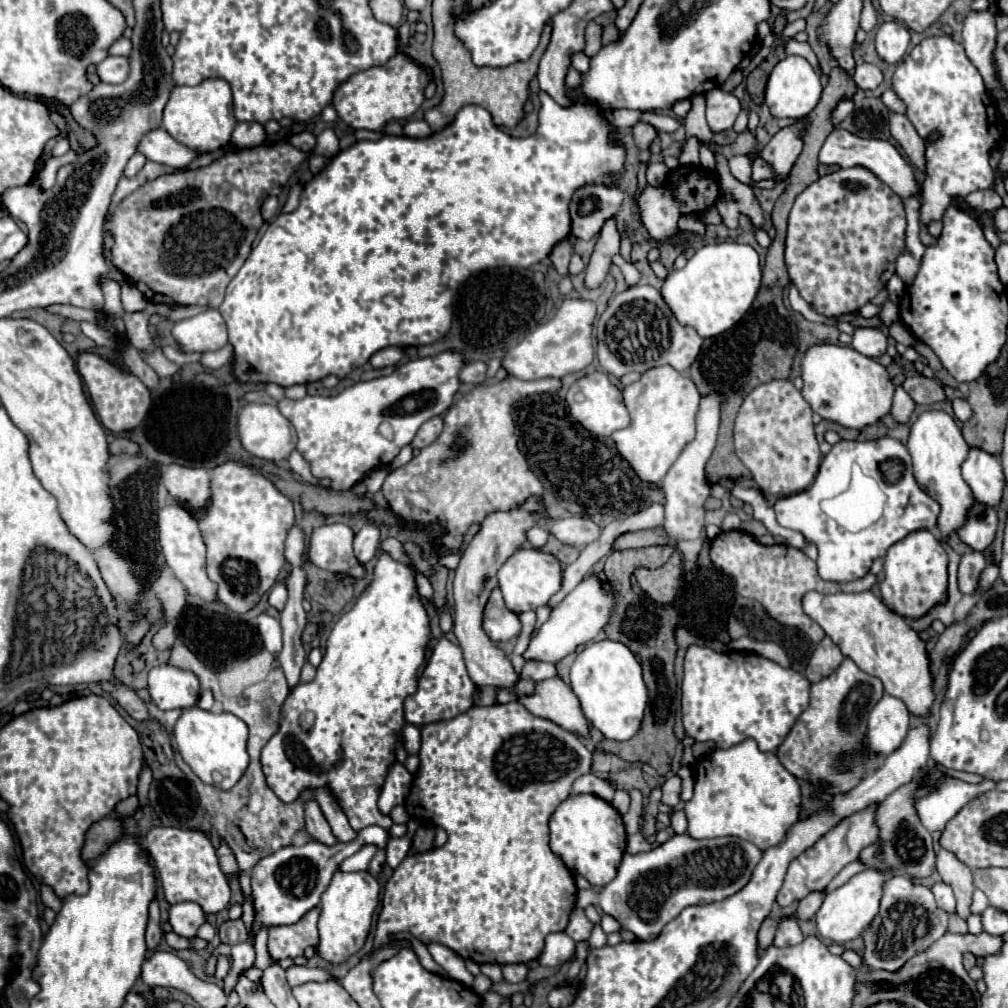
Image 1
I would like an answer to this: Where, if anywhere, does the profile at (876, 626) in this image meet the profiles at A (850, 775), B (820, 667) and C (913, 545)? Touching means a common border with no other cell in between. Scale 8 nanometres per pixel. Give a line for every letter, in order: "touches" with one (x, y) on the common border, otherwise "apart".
A: touches (867, 672)
B: touches (836, 644)
C: touches (892, 610)

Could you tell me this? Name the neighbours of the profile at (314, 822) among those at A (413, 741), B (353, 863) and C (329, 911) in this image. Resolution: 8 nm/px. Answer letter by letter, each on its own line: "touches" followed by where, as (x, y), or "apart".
A: apart
B: apart
C: apart

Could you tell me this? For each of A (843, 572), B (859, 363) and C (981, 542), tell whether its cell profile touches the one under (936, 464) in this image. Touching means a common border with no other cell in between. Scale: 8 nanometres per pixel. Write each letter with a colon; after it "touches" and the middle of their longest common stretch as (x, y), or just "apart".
A: touches (921, 487)
B: apart
C: touches (965, 516)

